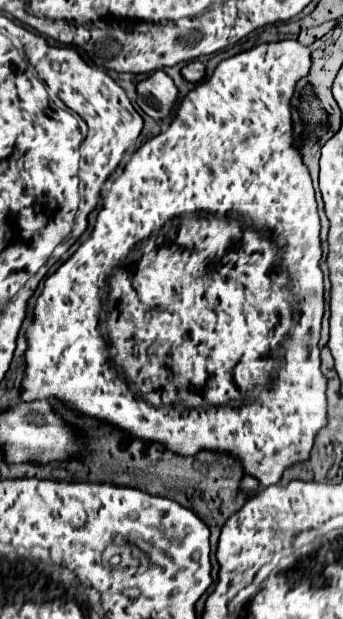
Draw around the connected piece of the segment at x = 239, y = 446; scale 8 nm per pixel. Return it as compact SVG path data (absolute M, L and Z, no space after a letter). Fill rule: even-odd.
M289 39L289 41L277 41L277 43L263 43L263 45L257 45L257 47L249 49L249 51L243 51L243 53L231 57L231 59L221 61L221 63L215 67L213 75L211 75L207 81L203 81L201 85L197 85L193 91L189 91L189 93L179 101L179 107L177 107L177 113L175 113L175 119L171 121L171 125L169 125L165 131L161 131L159 135L147 139L147 141L131 155L131 159L127 161L127 165L125 165L121 171L117 171L117 173L113 175L113 181L109 181L109 183L101 189L101 191L103 191L103 205L101 205L101 209L99 209L99 213L97 213L95 225L91 227L87 239L83 239L77 247L73 245L69 257L67 257L53 273L47 275L45 287L43 287L41 295L37 297L37 303L35 303L35 309L33 309L33 325L31 325L31 327L27 329L27 333L25 333L27 349L25 349L25 373L23 373L23 381L21 381L21 399L23 399L25 403L37 401L37 399L59 399L67 409L73 409L73 411L77 411L77 413L81 413L81 415L85 415L85 417L99 419L99 421L103 421L103 423L107 423L107 425L111 425L111 427L117 427L117 429L123 431L125 435L135 437L135 439L141 439L141 441L145 441L145 443L161 443L165 449L169 449L171 453L181 455L181 457L183 457L183 455L185 455L185 457L193 457L193 455L199 453L199 451L227 453L227 455L235 457L235 459L241 463L243 473L255 477L263 487L275 485L275 483L281 479L281 475L283 475L283 471L285 471L287 467L291 467L291 465L295 465L295 463L303 463L303 461L309 459L309 453L311 453L311 447L313 447L313 441L315 441L317 433L327 425L327 395L325 395L325 391L327 391L327 377L321 373L321 359L319 359L319 349L317 349L317 333L319 333L319 329L321 329L321 317L323 317L323 271L319 269L319 261L321 261L319 229L321 229L321 225L319 225L317 203L315 203L315 191L313 191L313 183L311 183L309 171L307 171L307 167L303 165L301 153L299 153L299 151L295 149L295 145L293 145L293 119L291 119L291 97L293 97L293 91L295 91L295 83L297 83L299 79L307 77L307 75L309 75L309 69L311 69L311 49L305 47L305 45L301 45L301 43L297 43L297 41L293 41L293 39ZM199 211L201 211L201 213L213 213L213 215L219 215L219 217L191 217L191 219L181 217L181 215L199 213ZM227 211L233 211L235 215L241 215L245 221L249 221L249 223L253 223L253 225L247 225L247 223L245 223L243 219L239 219L239 217L225 217ZM175 217L179 217L179 223L177 223L179 227L175 227L173 223L167 225L167 221L169 221L169 219L173 221ZM129 253L131 253L131 257L129 257L127 261L123 261L123 265L119 265L119 269L115 269L115 273L111 273L113 267L115 267L121 259L125 259ZM105 291L107 291L107 313L105 313L103 321L105 321L105 327L107 327L107 339L101 335L101 329L99 329L99 313L103 311L103 307L101 307L101 297L105 297ZM255 387L261 387L261 391L259 391L259 395L257 395L255 399L249 399L249 397L253 397Z

